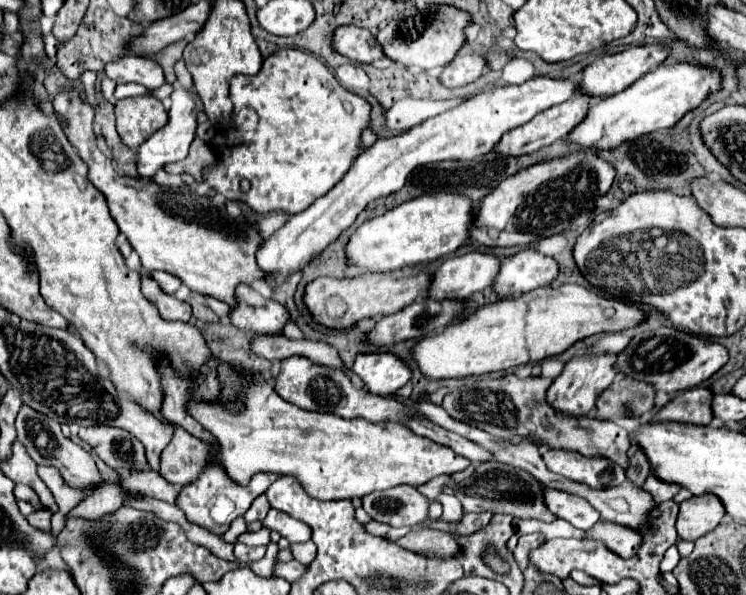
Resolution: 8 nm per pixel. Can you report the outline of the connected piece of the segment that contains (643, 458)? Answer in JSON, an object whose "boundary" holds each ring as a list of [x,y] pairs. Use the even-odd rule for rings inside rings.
{"boundary":[[[631,443],[629,447],[629,469],[627,469],[627,477],[635,483],[635,485],[643,485],[645,477],[649,475],[649,463],[647,463],[647,455],[643,455],[643,451],[639,451],[637,443]]]}

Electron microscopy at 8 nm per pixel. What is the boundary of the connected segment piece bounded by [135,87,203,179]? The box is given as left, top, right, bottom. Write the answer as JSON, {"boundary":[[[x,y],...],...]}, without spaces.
{"boundary":[[[175,87],[175,91],[171,93],[171,109],[169,109],[169,121],[165,127],[161,127],[159,131],[155,131],[147,141],[141,143],[141,147],[135,149],[135,159],[137,159],[137,169],[141,177],[153,177],[157,171],[161,171],[165,165],[181,161],[187,157],[189,145],[195,139],[195,129],[197,129],[197,111],[203,109],[201,99],[193,93],[187,93],[181,87]]]}

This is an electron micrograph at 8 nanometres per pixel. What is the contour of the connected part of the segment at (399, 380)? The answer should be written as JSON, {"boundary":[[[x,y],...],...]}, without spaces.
{"boundary":[[[391,353],[357,355],[353,373],[361,379],[363,387],[375,395],[393,395],[411,379],[407,365]]]}

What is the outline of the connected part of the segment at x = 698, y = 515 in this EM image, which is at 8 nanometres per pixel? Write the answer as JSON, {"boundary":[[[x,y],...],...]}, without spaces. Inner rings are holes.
{"boundary":[[[695,495],[683,503],[679,503],[677,517],[677,533],[679,539],[695,541],[701,535],[709,533],[723,519],[723,503],[719,503],[717,495]]]}

